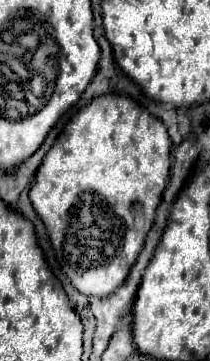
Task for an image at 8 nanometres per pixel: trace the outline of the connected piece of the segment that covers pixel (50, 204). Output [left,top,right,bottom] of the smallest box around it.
[29,93,171,297]

